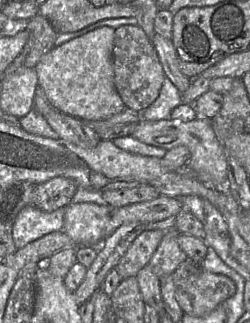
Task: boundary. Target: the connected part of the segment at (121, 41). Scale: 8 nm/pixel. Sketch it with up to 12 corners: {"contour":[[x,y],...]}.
{"contour":[[139,25],[115,29],[115,88],[137,112],[166,76]]}

